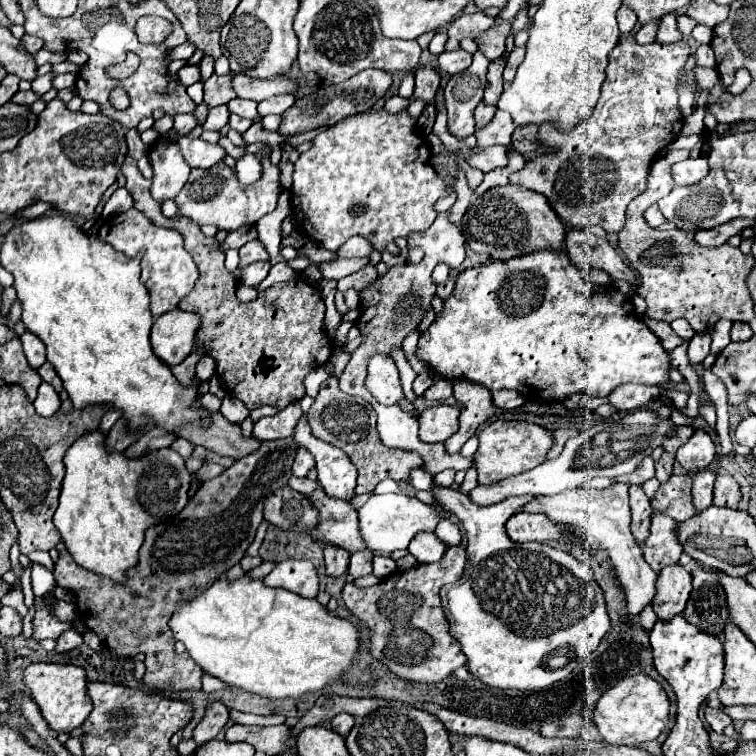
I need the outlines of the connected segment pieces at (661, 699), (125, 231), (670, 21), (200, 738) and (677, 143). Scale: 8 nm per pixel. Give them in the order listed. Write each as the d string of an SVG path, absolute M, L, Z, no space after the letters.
M647 674L625 676L613 688L605 690L599 698L593 724L597 726L601 740L605 744L625 744L625 746L639 746L649 742L661 734L661 730L669 722L669 698L659 682L649 678Z
M127 210L115 220L101 226L99 236L109 242L117 252L123 252L125 256L133 258L137 254L143 254L141 258L141 282L151 294L151 314L153 318L159 318L161 314L177 308L179 300L191 292L193 284L199 278L199 272L195 268L195 262L191 260L189 252L183 246L183 236L169 228L159 228L151 224L141 212Z
M667 14L659 26L659 32L657 32L657 40L659 42L675 42L677 38L677 14Z
M211 704L211 712L207 712L207 716L193 732L193 740L197 742L197 746L203 746L207 740L217 738L217 734L227 724L227 720L229 720L227 708L223 708L223 704Z
M693 135L689 137L678 136L672 143L670 143L667 149L689 149L691 150L698 142L702 140L701 136Z

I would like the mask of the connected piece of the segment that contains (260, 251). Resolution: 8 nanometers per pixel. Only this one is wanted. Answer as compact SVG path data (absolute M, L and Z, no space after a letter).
M251 240L251 242L247 242L245 246L241 246L239 256L241 256L239 268L245 268L247 264L257 262L257 260L269 260L269 254L267 254L265 246L263 246L259 240Z

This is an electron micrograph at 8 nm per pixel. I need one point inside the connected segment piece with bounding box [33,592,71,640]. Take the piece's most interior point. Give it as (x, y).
(45, 625)

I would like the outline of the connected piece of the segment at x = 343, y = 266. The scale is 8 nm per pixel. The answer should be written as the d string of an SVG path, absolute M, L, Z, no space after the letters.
M351 258L351 260L337 260L337 262L323 262L319 263L323 279L327 280L341 280L361 268L365 268L369 264L369 258Z

